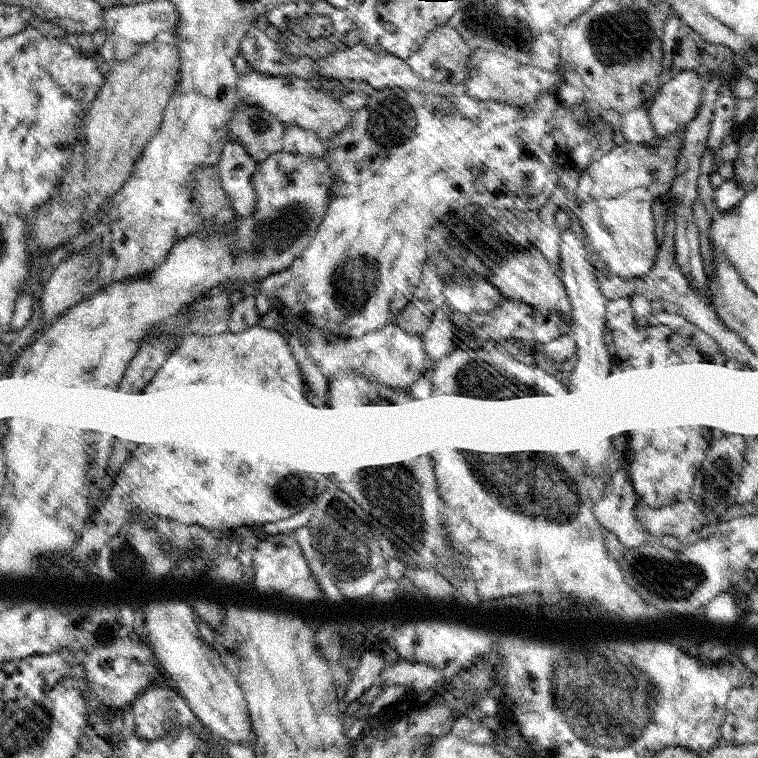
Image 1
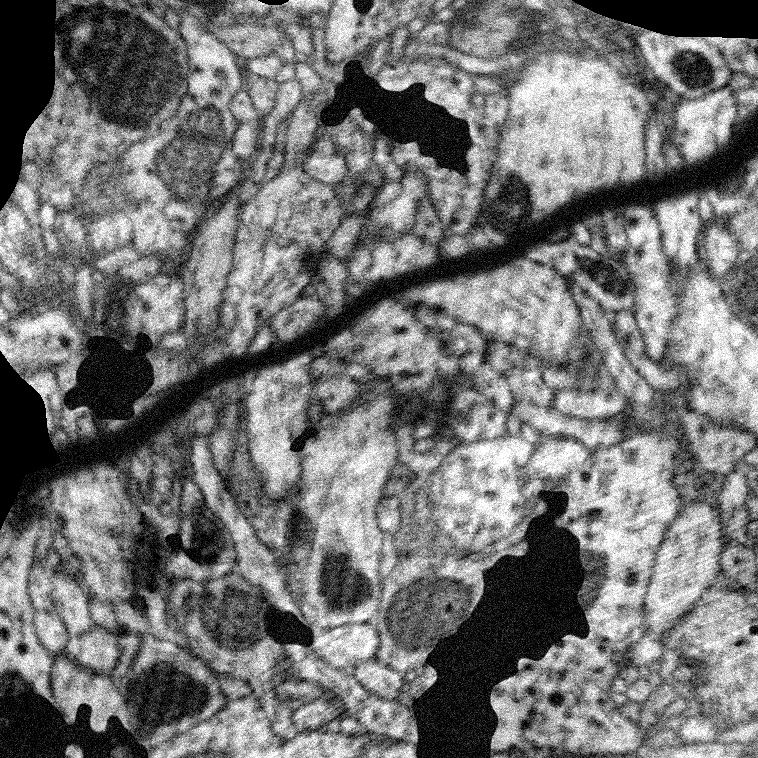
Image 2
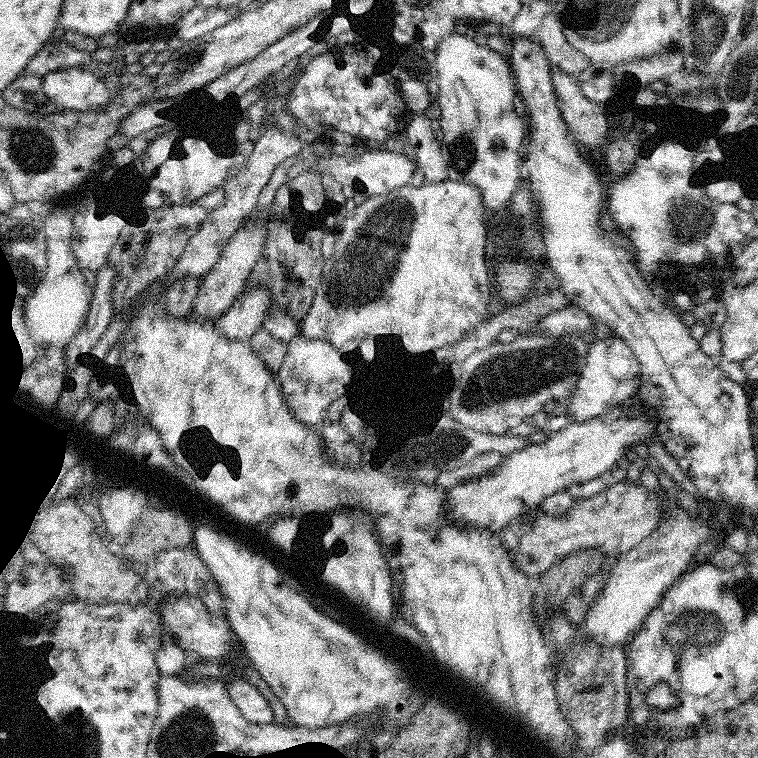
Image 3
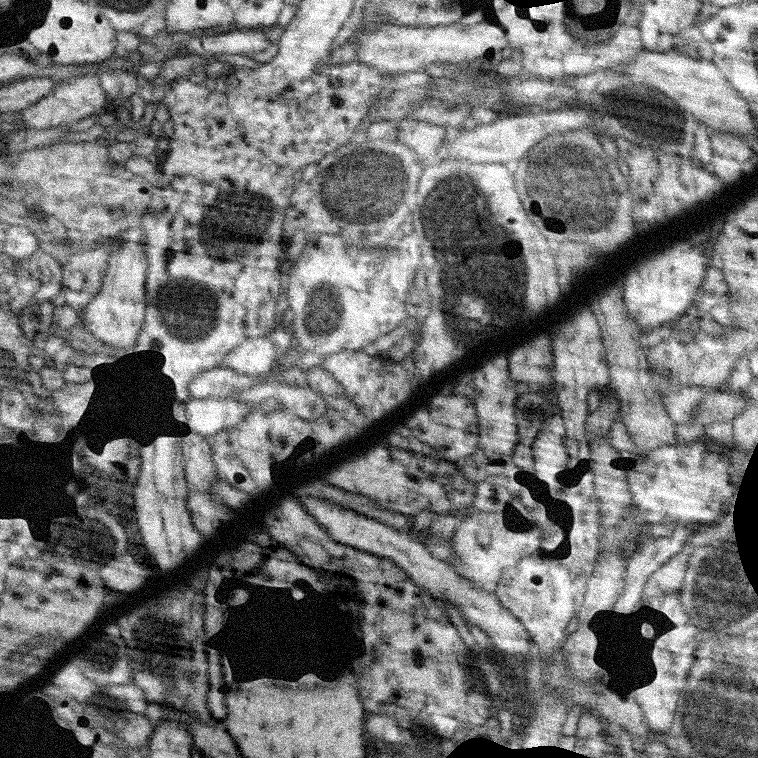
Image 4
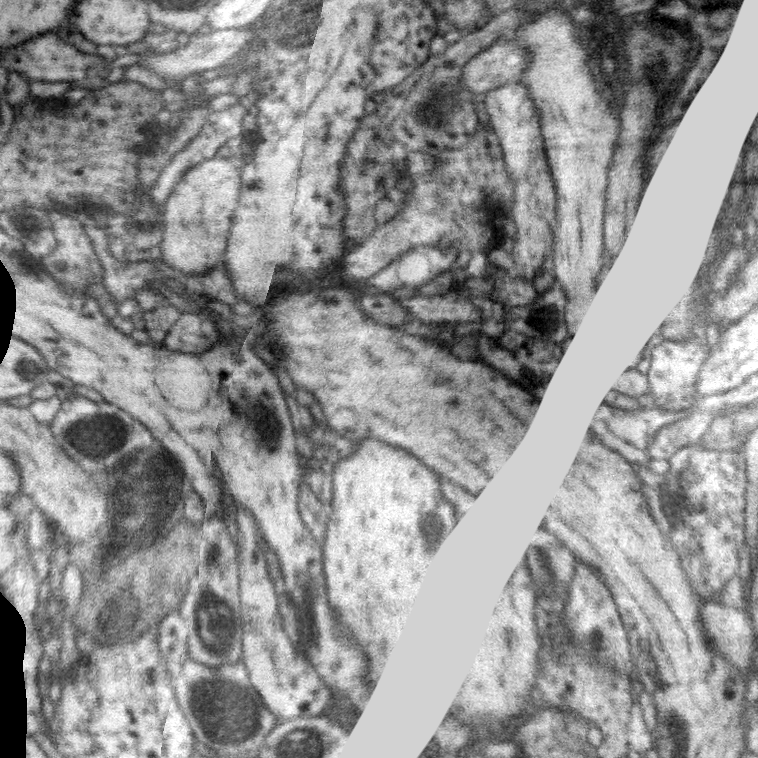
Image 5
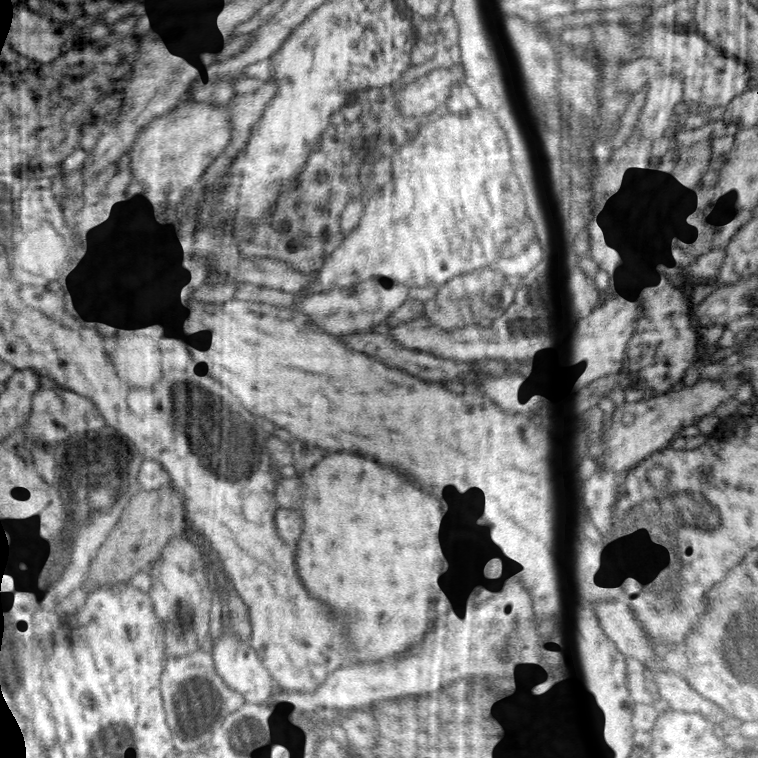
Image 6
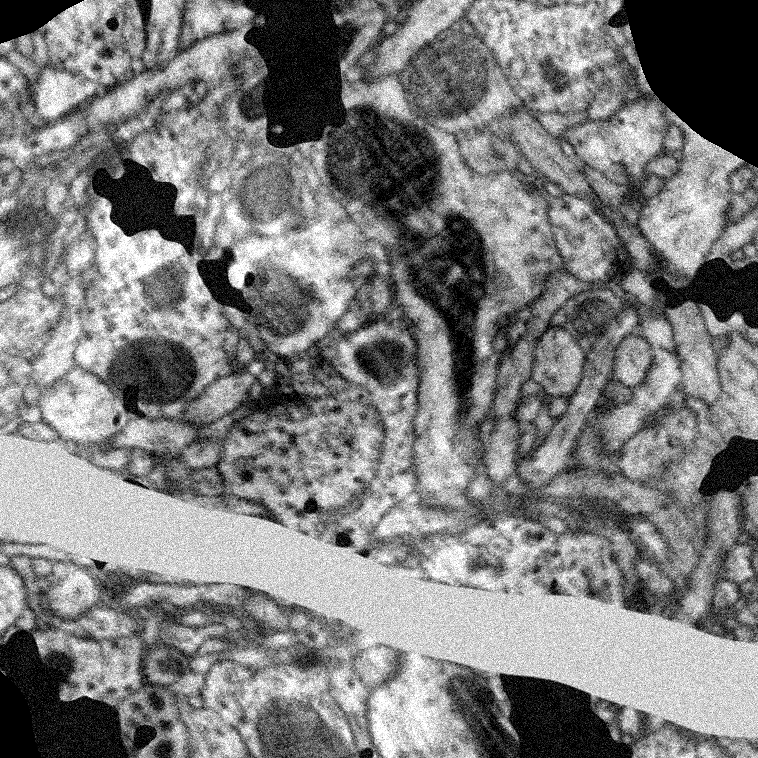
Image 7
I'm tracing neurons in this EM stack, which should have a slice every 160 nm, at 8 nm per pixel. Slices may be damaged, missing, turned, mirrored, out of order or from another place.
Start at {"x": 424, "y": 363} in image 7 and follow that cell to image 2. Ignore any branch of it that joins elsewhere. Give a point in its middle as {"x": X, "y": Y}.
{"x": 322, "y": 535}

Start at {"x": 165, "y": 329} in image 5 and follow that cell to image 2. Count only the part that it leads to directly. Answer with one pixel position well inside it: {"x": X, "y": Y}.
{"x": 733, "y": 519}

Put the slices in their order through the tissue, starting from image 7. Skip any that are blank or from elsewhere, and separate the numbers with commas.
7, 4, 2, 5, 6, 3, 1

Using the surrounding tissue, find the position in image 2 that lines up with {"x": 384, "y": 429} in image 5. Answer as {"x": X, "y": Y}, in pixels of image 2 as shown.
{"x": 528, "y": 271}

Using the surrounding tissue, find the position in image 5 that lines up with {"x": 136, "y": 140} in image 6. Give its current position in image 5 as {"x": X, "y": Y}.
{"x": 170, "y": 168}

